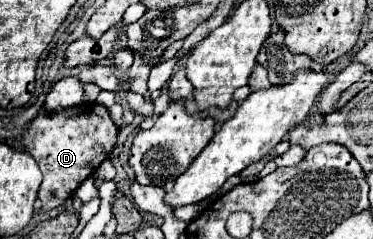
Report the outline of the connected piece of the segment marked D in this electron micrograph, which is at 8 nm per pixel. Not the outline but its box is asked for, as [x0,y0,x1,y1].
[23,102,119,210]

